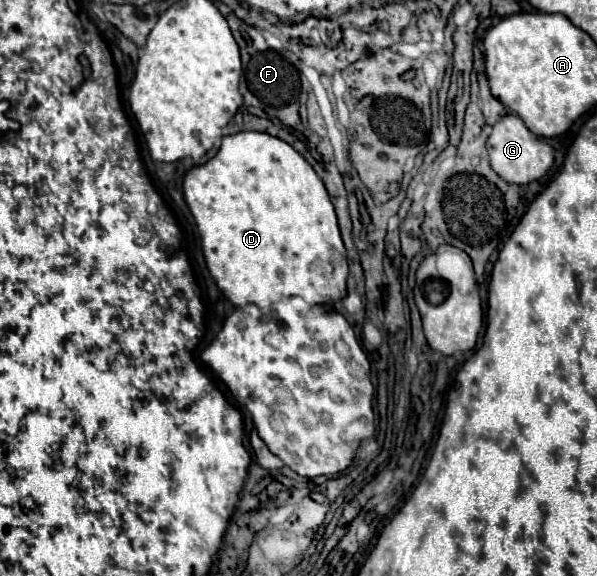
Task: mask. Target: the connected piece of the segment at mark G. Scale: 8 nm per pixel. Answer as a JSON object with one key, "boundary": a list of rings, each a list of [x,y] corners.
{"boundary":[[[507,114],[493,126],[487,138],[487,150],[491,168],[511,184],[529,184],[539,180],[553,166],[553,148],[535,136],[517,114]]]}

